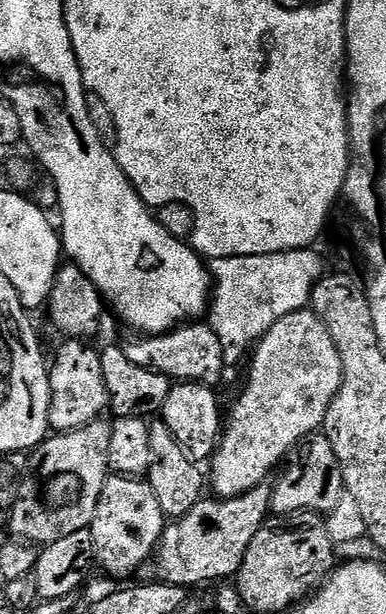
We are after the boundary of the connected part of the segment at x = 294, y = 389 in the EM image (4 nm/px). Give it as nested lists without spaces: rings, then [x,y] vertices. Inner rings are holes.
[[[310,309],[278,319],[264,338],[258,340],[249,356],[249,363],[246,384],[230,411],[228,407],[218,447],[208,463],[208,487],[220,499],[231,499],[261,486],[274,466],[277,468],[303,439],[315,434],[325,424],[328,409],[342,388],[342,355],[322,318]]]

